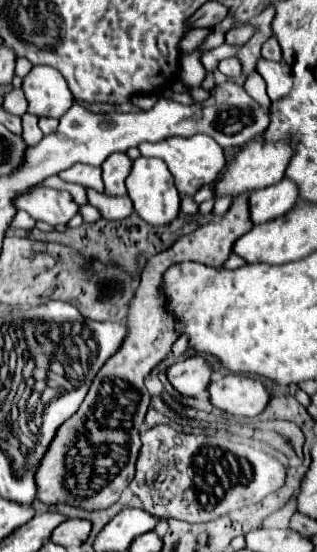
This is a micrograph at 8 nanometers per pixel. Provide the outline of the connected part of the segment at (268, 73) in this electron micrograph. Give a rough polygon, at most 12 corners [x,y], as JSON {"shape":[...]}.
{"shape":[[259,59],[257,71],[267,83],[271,101],[291,91],[293,71],[269,59]]}

